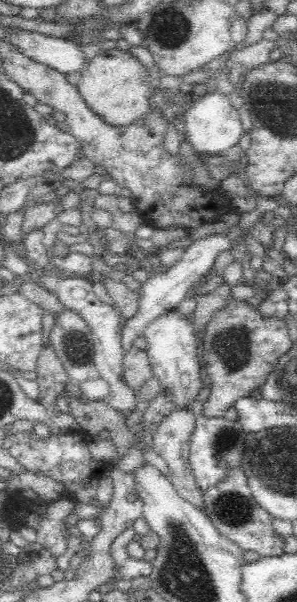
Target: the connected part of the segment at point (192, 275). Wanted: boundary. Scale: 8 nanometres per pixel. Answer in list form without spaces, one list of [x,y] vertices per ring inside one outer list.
[[[211,234],[206,238],[197,239],[189,248],[185,249],[183,258],[168,267],[165,272],[151,274],[149,278],[140,286],[138,291],[138,304],[136,314],[129,318],[123,318],[119,328],[120,343],[122,351],[127,352],[133,348],[134,340],[144,336],[144,330],[153,322],[155,318],[161,316],[168,310],[175,309],[186,297],[187,292],[192,290],[192,286],[205,274],[211,270],[213,262],[222,251],[229,249],[232,237]]]

